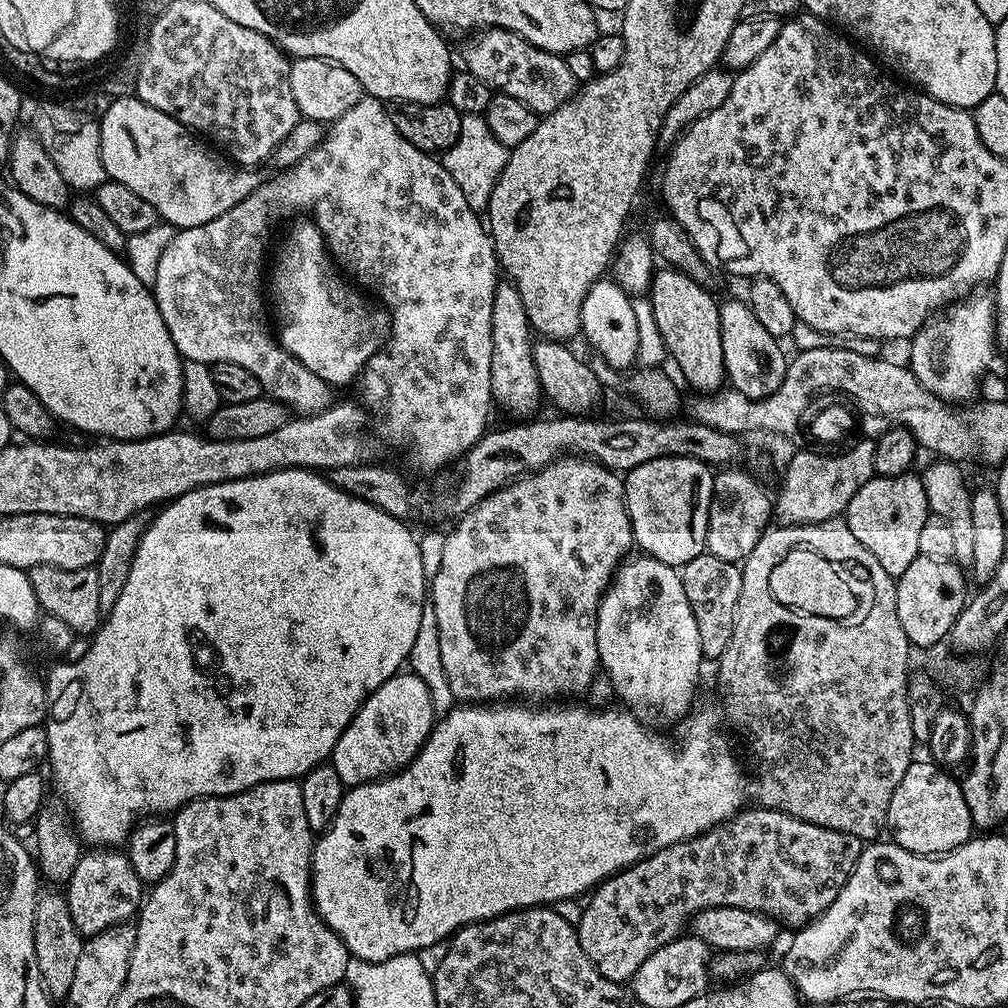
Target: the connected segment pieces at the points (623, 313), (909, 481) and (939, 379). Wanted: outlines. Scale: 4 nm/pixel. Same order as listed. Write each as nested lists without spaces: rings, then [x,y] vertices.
[[[601,278],[586,290],[586,298],[582,298],[582,318],[580,319],[579,335],[584,336],[584,340],[593,348],[595,355],[602,357],[617,370],[633,367],[636,364],[638,354],[638,320],[634,318],[633,297],[624,291],[621,284],[617,284],[615,279]]]
[[[911,471],[897,476],[873,475],[866,486],[850,498],[846,513],[846,523],[854,538],[858,538],[860,545],[878,558],[878,566],[893,578],[901,576],[906,566],[910,566],[910,562],[920,554],[918,537],[930,515],[923,479],[912,475]]]
[[[979,292],[969,293],[960,299],[952,301],[951,304],[945,305],[940,315],[934,314],[930,316],[927,323],[925,323],[913,337],[911,337],[910,344],[912,344],[912,346],[910,348],[910,361],[908,361],[908,366],[912,369],[912,373],[915,377],[918,378],[918,380],[922,382],[931,393],[939,397],[941,400],[960,402],[956,400],[966,400],[972,397],[975,390],[977,393],[977,390],[979,389],[981,378],[991,369],[989,366],[994,358],[994,346],[996,347],[995,299],[989,293],[988,295],[978,293]]]

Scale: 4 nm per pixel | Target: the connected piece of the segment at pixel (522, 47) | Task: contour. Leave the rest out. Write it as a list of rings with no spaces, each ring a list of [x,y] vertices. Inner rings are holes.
[[[486,28],[477,31],[472,38],[464,48],[467,71],[482,78],[482,82],[489,84],[496,92],[518,98],[518,102],[522,102],[530,111],[547,114],[558,110],[577,91],[578,82],[574,74],[570,74],[565,57],[550,54],[505,28]]]

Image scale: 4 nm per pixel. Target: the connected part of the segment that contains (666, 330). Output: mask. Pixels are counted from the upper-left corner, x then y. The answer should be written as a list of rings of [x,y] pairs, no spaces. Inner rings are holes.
[[[664,266],[660,269],[653,275],[650,299],[654,322],[664,339],[667,355],[676,363],[685,382],[696,388],[692,390],[700,394],[711,394],[726,380],[722,358],[720,304],[707,292],[708,288],[703,283],[688,277],[675,267]]]

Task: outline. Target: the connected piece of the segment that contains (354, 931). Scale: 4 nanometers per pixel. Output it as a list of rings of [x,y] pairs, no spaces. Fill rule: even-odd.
[[[481,702],[478,704],[461,703],[454,706],[450,711],[443,713],[442,718],[435,721],[432,732],[428,735],[427,742],[421,746],[420,753],[411,760],[399,772],[393,772],[391,776],[385,776],[379,780],[372,780],[369,784],[357,784],[349,787],[345,791],[342,802],[338,806],[338,814],[334,814],[331,824],[319,833],[318,839],[315,841],[312,850],[312,902],[316,909],[316,913],[323,918],[326,926],[330,926],[330,930],[334,930],[334,934],[338,934],[343,940],[344,945],[348,948],[349,953],[353,957],[365,960],[372,964],[382,962],[384,959],[392,958],[395,955],[406,954],[407,952],[417,953],[421,948],[430,946],[431,943],[447,941],[449,937],[465,928],[468,924],[479,924],[481,920],[493,920],[496,916],[501,916],[507,912],[517,912],[520,908],[539,908],[541,906],[559,905],[559,900],[572,900],[575,896],[583,897],[585,894],[591,893],[593,889],[604,883],[609,876],[615,876],[621,872],[623,868],[630,868],[637,864],[645,856],[653,856],[658,850],[662,850],[666,846],[670,846],[674,842],[682,842],[694,838],[698,833],[705,832],[707,828],[712,828],[715,824],[721,824],[723,820],[729,820],[741,811],[742,805],[746,800],[746,776],[740,773],[740,764],[736,761],[736,756],[732,753],[732,748],[728,745],[728,740],[724,737],[724,732],[720,729],[721,717],[715,716],[712,712],[699,712],[693,710],[679,721],[676,736],[676,744],[668,736],[659,736],[652,728],[647,728],[642,721],[639,720],[635,711],[629,710],[627,707],[608,708],[612,706],[604,706],[601,712],[595,712],[592,708],[575,708],[572,702],[552,702],[549,708],[531,708],[528,702]]]

